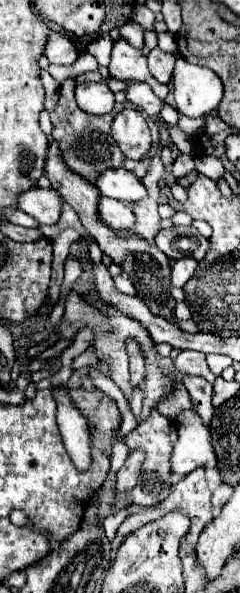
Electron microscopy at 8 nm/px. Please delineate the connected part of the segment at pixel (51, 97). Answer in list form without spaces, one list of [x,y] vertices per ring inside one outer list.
[[[42,70],[42,82],[44,82],[44,88],[46,88],[46,110],[48,112],[54,112],[54,108],[56,108],[56,104],[58,104],[58,98],[60,98],[60,84],[46,72],[46,70]]]

